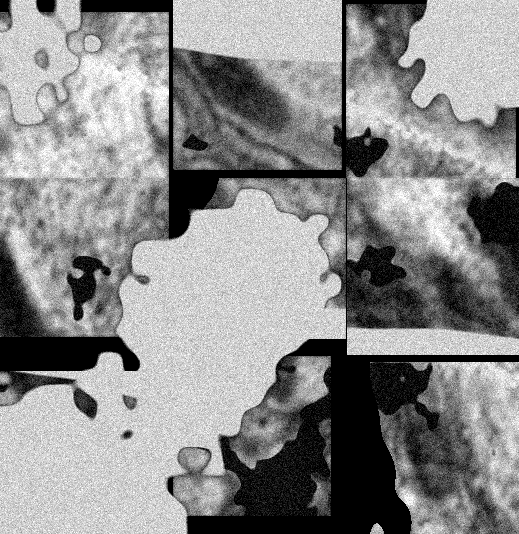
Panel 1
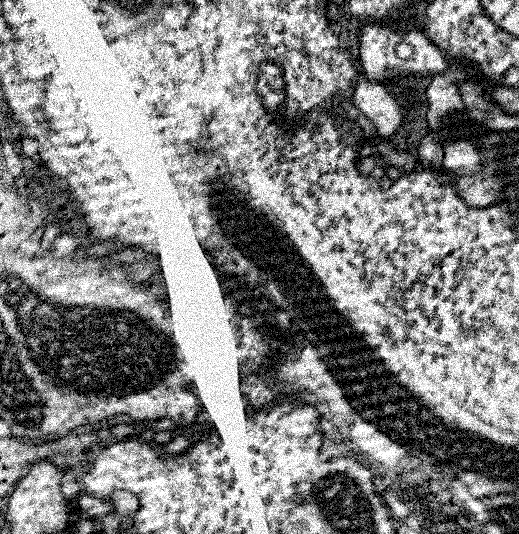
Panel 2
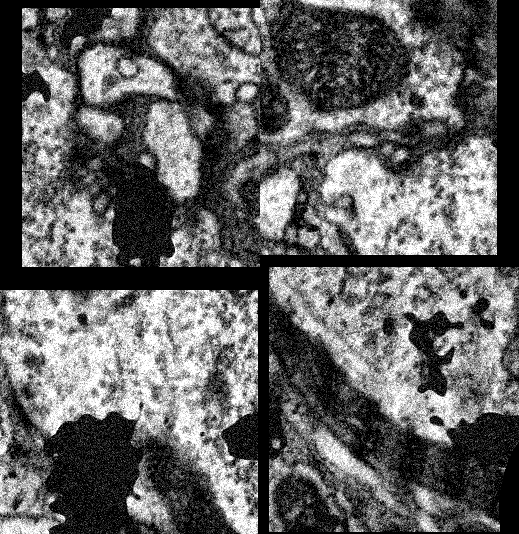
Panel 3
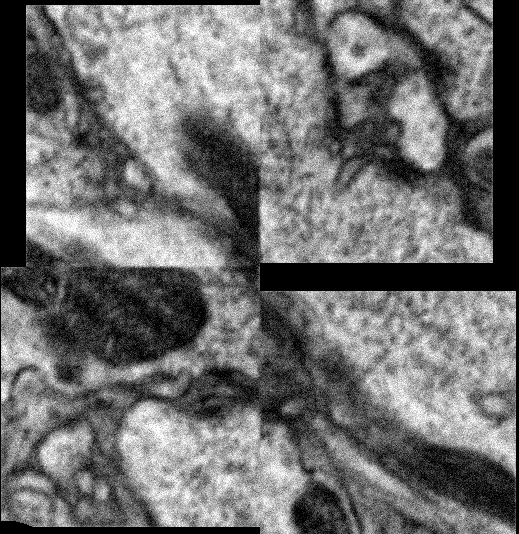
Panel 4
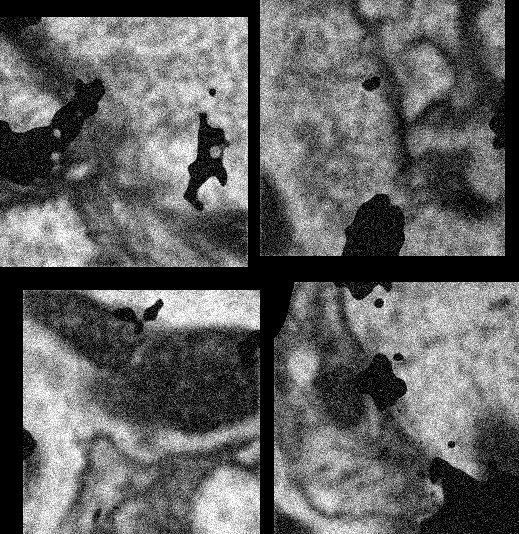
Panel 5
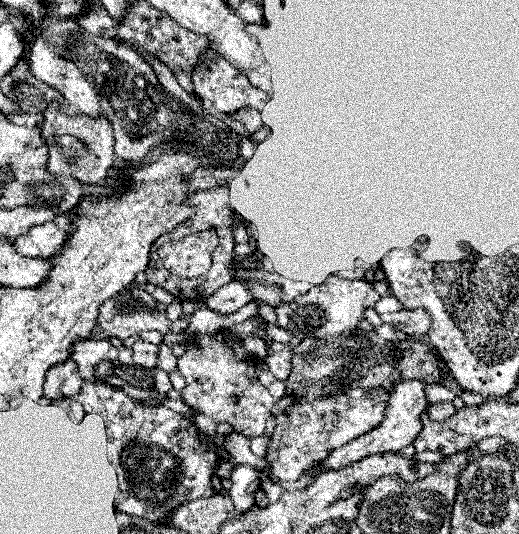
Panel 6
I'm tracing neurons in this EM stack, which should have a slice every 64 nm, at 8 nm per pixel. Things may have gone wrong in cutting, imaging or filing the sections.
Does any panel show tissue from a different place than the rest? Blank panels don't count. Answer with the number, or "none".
6

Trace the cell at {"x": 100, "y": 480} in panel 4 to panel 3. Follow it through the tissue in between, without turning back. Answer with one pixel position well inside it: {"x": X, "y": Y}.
{"x": 308, "y": 237}

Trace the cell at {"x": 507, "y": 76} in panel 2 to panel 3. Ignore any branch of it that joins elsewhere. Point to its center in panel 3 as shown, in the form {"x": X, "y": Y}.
{"x": 247, "y": 92}

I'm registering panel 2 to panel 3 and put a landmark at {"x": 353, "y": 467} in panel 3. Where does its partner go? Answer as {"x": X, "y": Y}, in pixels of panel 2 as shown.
{"x": 396, "y": 458}

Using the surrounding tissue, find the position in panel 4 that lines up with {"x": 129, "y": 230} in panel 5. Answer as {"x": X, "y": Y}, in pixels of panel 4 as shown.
{"x": 344, "y": 467}

